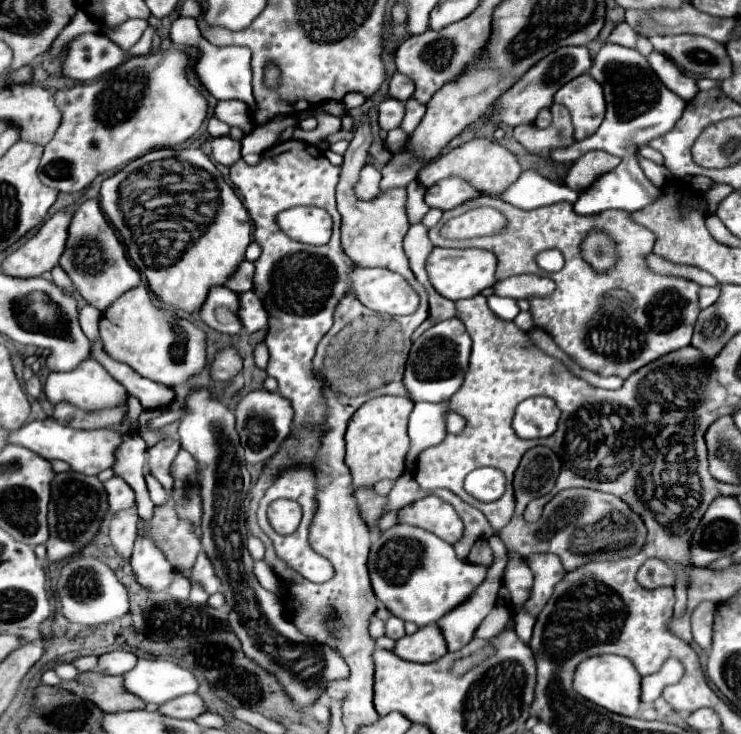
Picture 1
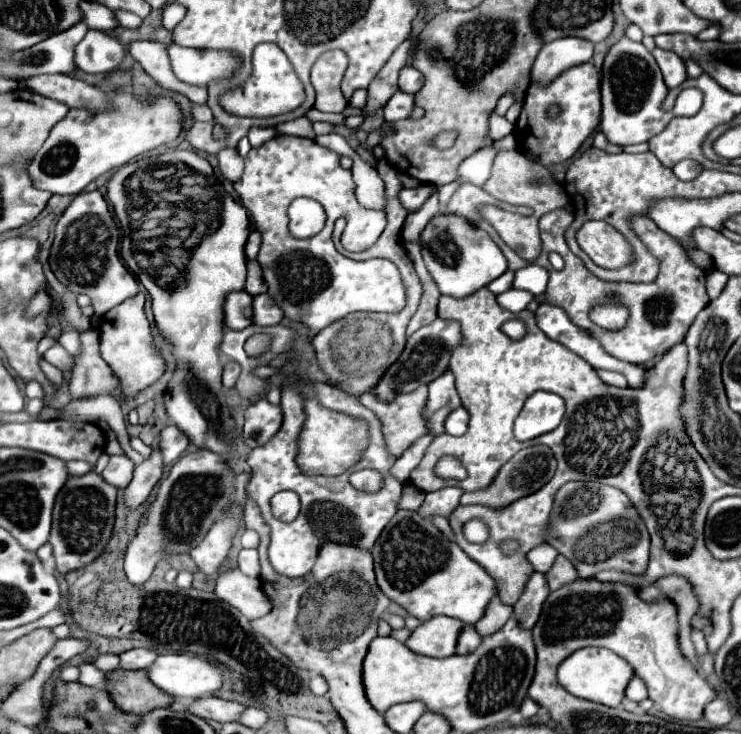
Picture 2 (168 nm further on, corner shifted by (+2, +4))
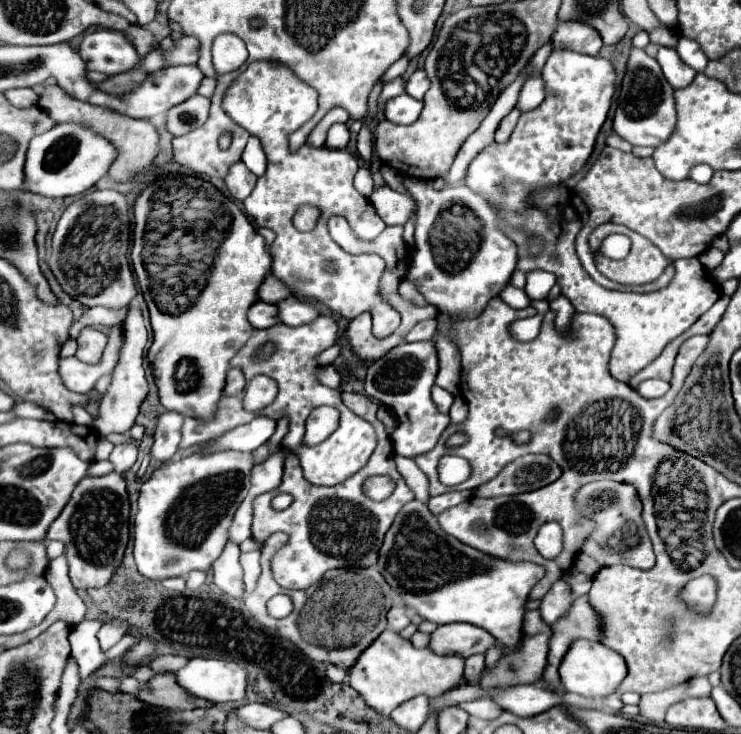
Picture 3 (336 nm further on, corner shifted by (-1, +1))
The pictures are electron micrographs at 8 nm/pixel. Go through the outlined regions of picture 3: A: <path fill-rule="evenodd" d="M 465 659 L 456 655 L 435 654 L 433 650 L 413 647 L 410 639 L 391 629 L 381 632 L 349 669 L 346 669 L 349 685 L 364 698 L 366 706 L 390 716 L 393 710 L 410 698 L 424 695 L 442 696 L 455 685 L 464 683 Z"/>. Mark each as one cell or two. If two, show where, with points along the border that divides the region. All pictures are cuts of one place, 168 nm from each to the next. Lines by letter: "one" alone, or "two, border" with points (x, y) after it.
A: one

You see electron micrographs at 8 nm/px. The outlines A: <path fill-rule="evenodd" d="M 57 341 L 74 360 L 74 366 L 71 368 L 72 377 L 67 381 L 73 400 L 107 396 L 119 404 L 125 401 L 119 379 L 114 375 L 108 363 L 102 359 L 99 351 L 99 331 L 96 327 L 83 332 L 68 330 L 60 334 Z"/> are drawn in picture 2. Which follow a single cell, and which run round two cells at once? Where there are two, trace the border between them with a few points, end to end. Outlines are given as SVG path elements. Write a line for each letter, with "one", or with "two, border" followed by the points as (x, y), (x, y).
A: two, border (79, 332), (81, 351), (74, 361)

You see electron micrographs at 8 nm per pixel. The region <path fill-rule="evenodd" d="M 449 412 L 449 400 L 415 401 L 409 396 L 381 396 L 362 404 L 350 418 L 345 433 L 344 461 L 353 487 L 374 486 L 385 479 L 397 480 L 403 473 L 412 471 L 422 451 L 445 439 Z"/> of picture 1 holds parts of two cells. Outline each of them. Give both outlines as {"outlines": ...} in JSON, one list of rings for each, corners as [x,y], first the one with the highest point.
{"outlines":[[[[409,396],[376,397],[362,404],[352,415],[345,433],[344,461],[354,488],[374,486],[385,479],[397,480],[408,471],[405,458],[411,442],[407,428],[415,402]]],[[[449,400],[441,402],[416,401],[409,415],[407,433],[410,436],[410,450],[405,466],[412,471],[422,451],[441,443],[447,435],[446,417],[451,412]]]]}

